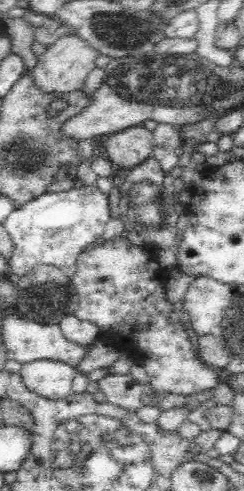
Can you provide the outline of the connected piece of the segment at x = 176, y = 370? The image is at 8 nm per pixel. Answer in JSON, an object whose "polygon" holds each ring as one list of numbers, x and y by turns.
{"polygon":[[125,235,116,237,103,245,83,251,76,262,76,273,71,279,78,296,77,310,73,315,78,319,91,321,97,325,100,332,99,340,103,343,112,343,115,347,124,350,134,362,138,362,145,369,151,387,163,395,181,394,190,397,203,390,214,390,222,380,215,369,204,364,189,339,183,325,169,323,173,306,168,302,164,291,163,279,159,273,163,271,158,257,152,249,143,249,132,245]]}

